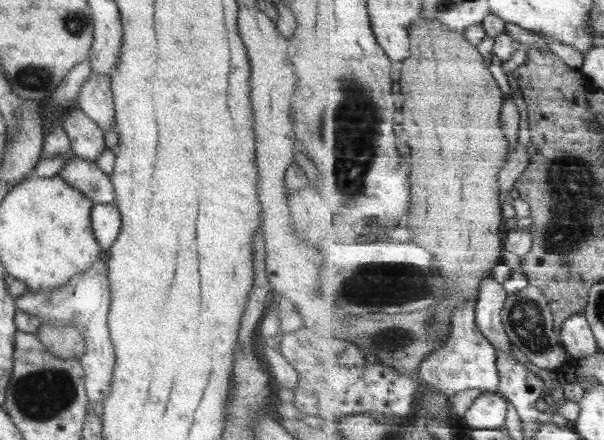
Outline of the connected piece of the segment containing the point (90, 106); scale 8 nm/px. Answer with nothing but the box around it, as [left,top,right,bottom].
[77,75,114,132]

